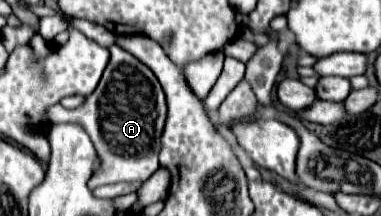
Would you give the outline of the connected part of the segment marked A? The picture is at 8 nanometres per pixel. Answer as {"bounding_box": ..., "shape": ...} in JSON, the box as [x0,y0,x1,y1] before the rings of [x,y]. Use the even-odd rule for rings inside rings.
{"bounding_box":[48,44,166,190],"shape":[[[116,44],[108,50],[110,62],[96,90],[84,98],[84,106],[66,110],[56,104],[48,108],[50,122],[78,122],[90,134],[100,160],[100,170],[96,170],[88,181],[91,190],[116,182],[148,180],[160,168],[160,134],[166,122],[166,98],[154,72]],[[112,150],[120,150],[120,154]]]}

